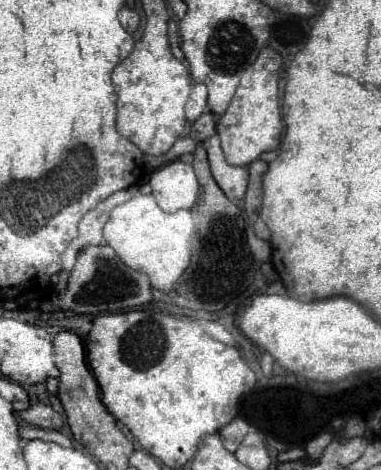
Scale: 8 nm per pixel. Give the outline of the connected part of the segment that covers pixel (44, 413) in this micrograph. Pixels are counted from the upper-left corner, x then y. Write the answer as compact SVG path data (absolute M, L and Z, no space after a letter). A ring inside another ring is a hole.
M35 403L31 405L27 411L21 413L21 417L35 427L43 427L43 429L61 429L63 419L49 407L43 403Z

